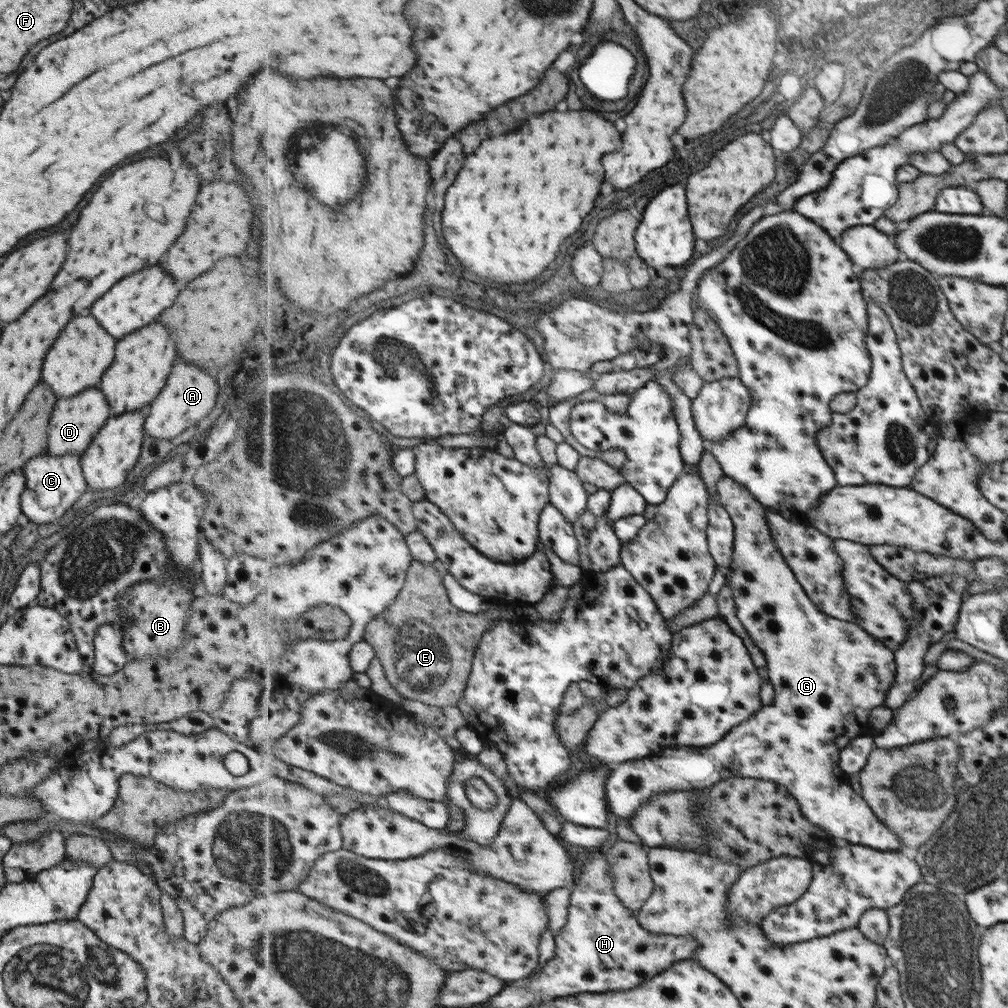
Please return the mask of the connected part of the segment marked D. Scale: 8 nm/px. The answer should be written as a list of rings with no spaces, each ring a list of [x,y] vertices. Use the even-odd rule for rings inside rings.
[[[86,388],[77,396],[71,398],[61,397],[56,399],[52,415],[46,428],[46,451],[50,455],[62,455],[67,453],[81,454],[87,449],[94,434],[103,426],[110,416],[106,398],[97,388]]]

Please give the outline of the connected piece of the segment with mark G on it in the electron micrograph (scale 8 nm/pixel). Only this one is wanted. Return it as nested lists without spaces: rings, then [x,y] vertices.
[[[723,474],[717,481],[716,490],[719,494],[720,502],[732,516],[735,527],[734,555],[731,564],[728,566],[727,582],[732,586],[733,596],[738,608],[737,616],[741,619],[743,626],[745,626],[747,632],[753,637],[759,649],[765,654],[767,666],[765,667],[764,674],[766,678],[767,674],[769,674],[769,680],[771,680],[771,684],[775,686],[775,698],[770,705],[763,705],[761,712],[757,712],[755,716],[751,716],[747,722],[741,726],[735,726],[735,730],[727,733],[726,736],[723,737],[723,740],[717,742],[713,748],[711,748],[711,746],[709,746],[709,748],[691,748],[691,746],[683,746],[683,748],[681,748],[681,746],[677,746],[675,750],[665,750],[665,754],[655,756],[655,758],[641,758],[641,760],[631,760],[631,762],[622,762],[614,766],[613,772],[610,773],[610,777],[606,782],[606,796],[608,797],[608,803],[611,806],[610,810],[612,810],[613,816],[616,816],[619,822],[629,827],[630,820],[638,814],[640,807],[647,805],[651,799],[655,799],[655,797],[659,797],[659,795],[663,795],[663,793],[709,789],[715,787],[723,780],[733,777],[760,778],[761,780],[772,780],[787,787],[787,789],[791,791],[791,795],[795,796],[795,799],[799,801],[805,818],[809,822],[826,830],[831,836],[847,840],[849,843],[870,846],[877,850],[901,850],[904,844],[902,844],[902,840],[900,840],[898,834],[895,834],[895,831],[891,830],[890,827],[875,814],[875,811],[870,807],[870,803],[862,796],[859,796],[859,790],[855,790],[855,786],[851,786],[851,774],[847,774],[847,771],[840,767],[842,750],[845,749],[851,741],[867,733],[866,727],[869,726],[869,716],[871,716],[871,712],[873,712],[877,706],[885,706],[888,701],[887,693],[891,691],[891,687],[893,687],[893,683],[895,683],[895,679],[897,679],[896,652],[889,650],[889,647],[884,642],[881,642],[878,638],[869,634],[861,625],[855,622],[847,622],[833,618],[831,615],[819,610],[819,607],[799,582],[798,576],[787,562],[786,556],[776,545],[774,534],[772,533],[772,526],[766,517],[766,512],[768,512],[769,508],[762,502],[759,502],[759,499],[756,499],[755,495],[746,486],[743,486],[743,483],[737,482],[732,476]]]

